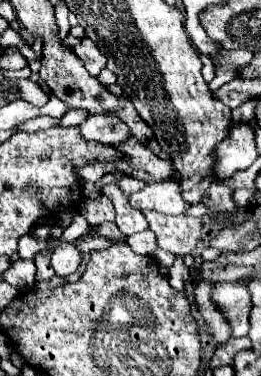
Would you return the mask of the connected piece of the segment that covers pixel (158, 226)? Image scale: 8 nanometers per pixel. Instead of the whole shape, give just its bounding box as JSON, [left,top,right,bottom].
[145,211,201,255]

